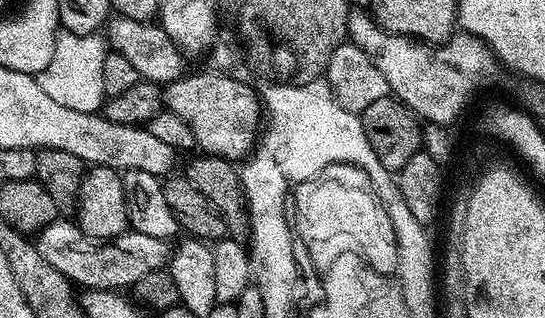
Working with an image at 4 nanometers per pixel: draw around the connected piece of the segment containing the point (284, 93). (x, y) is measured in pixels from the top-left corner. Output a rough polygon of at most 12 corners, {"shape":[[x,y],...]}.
{"shape":[[327,79],[266,96],[262,141],[239,169],[250,242],[286,274],[290,193],[352,164],[389,216],[408,216],[357,113]]}

